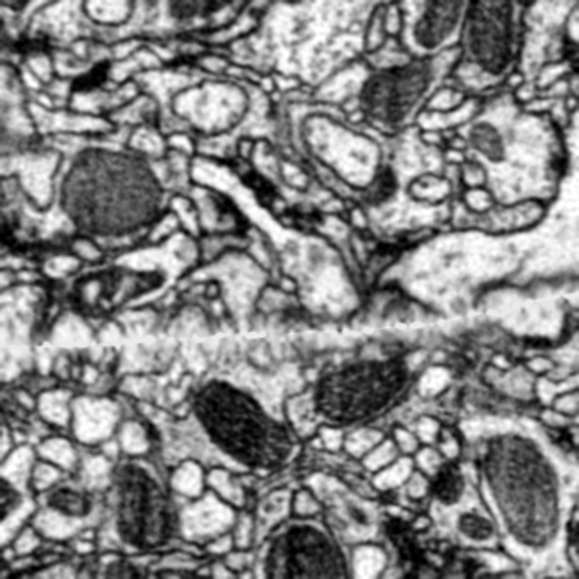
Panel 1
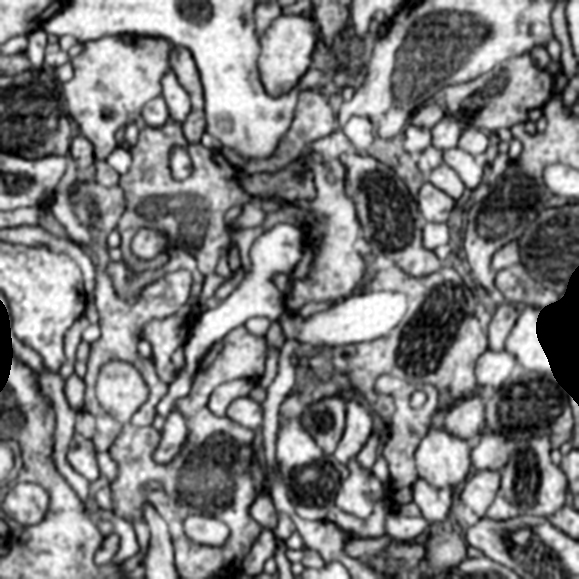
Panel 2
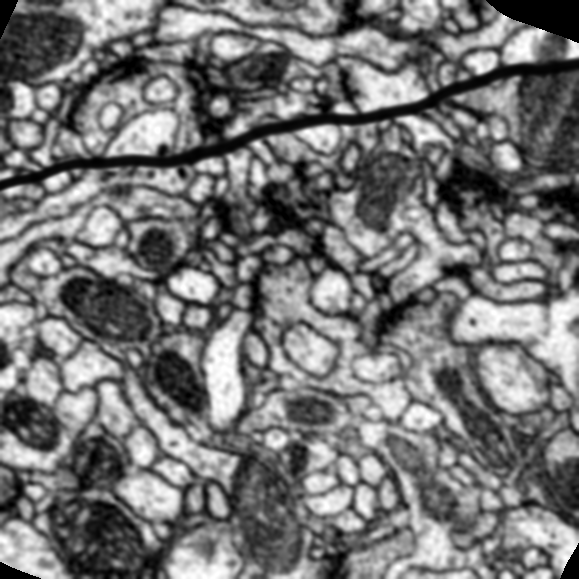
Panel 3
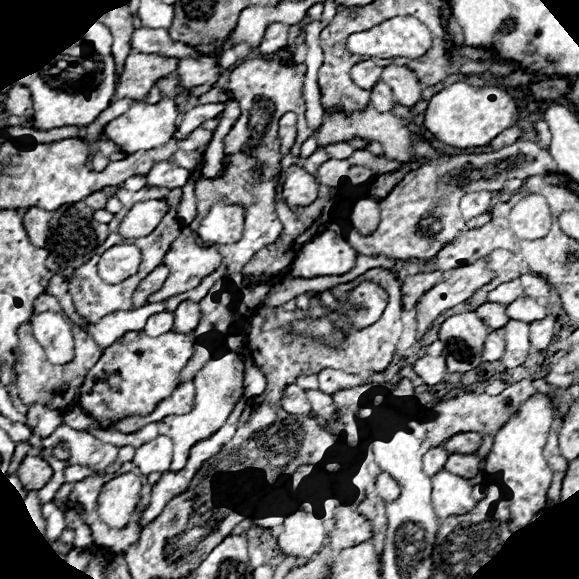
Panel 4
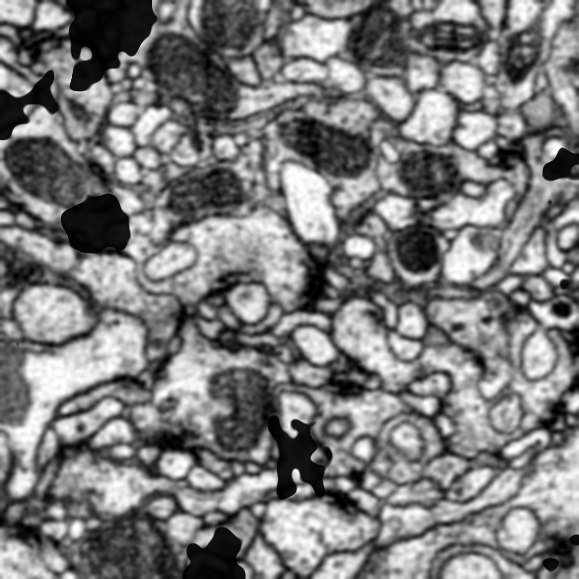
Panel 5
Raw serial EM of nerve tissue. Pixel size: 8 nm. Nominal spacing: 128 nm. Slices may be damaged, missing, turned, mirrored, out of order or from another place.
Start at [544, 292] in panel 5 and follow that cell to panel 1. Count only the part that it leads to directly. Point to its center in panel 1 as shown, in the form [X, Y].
[54, 269]

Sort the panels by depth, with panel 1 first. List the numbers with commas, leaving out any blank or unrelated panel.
1, 2, 5, 3, 4

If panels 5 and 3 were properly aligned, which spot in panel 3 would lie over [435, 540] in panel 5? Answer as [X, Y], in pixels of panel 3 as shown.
[290, 11]

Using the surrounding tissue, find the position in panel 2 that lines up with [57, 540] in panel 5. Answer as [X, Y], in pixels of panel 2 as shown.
[56, 40]

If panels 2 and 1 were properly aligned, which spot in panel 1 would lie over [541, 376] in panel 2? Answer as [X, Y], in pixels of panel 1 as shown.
[179, 528]

